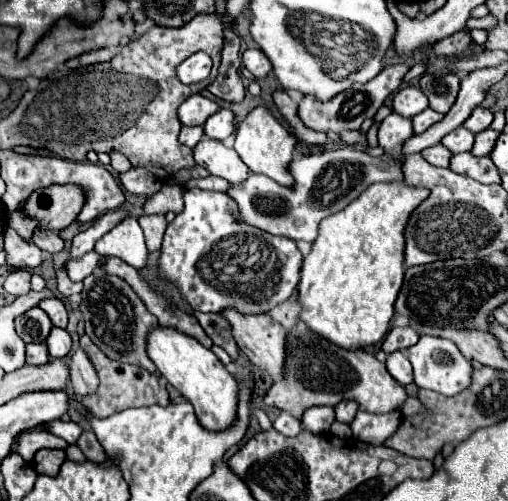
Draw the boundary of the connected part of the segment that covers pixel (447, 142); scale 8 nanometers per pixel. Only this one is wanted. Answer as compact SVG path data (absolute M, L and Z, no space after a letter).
M457 127L455 131L447 133L441 141L451 153L463 153L463 151L471 151L473 143L475 143L475 135L471 131L467 131L465 127Z

